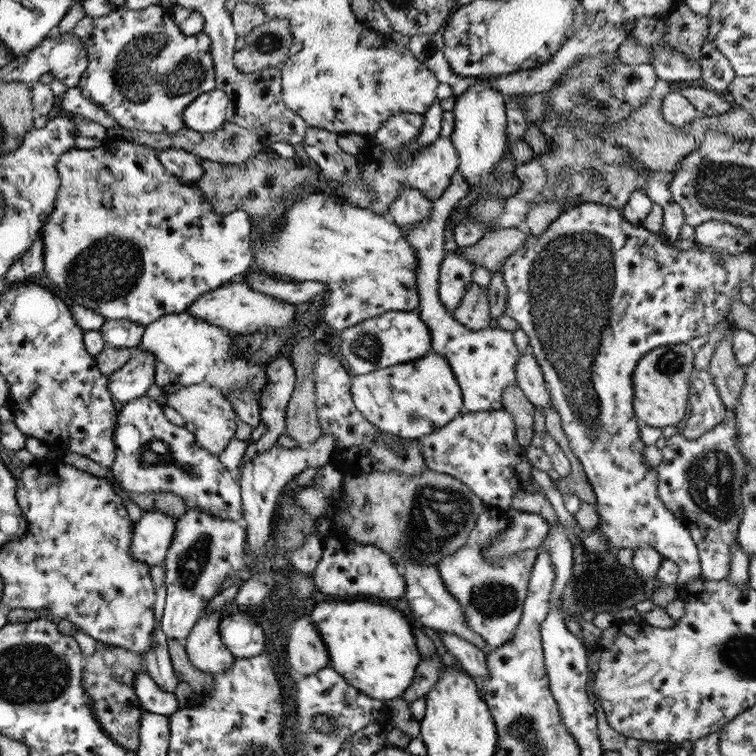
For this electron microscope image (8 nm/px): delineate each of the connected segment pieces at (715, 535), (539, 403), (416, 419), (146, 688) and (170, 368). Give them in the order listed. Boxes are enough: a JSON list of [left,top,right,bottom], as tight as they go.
[[656,414,748,581],[516,352,554,408],[352,352,463,440],[134,669,180,716],[138,312,268,398]]

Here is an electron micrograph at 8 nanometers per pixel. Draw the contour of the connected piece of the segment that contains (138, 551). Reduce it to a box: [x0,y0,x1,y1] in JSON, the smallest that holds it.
[130,510,178,566]

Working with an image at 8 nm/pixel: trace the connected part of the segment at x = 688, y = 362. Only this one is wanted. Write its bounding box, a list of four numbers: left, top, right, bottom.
[632,343,695,429]

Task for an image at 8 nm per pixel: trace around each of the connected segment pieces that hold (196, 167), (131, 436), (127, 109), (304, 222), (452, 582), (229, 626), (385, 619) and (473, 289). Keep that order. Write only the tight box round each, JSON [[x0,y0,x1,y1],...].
[[157,148,204,184],[110,395,244,522],[73,4,216,133],[251,187,419,331],[437,504,538,650],[219,613,268,659],[305,599,420,702],[453,281,495,331]]

